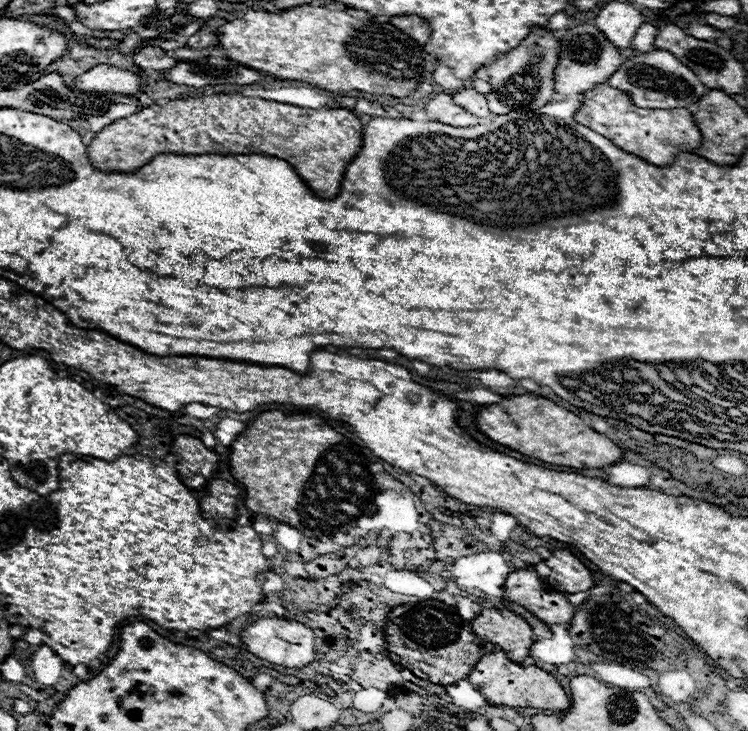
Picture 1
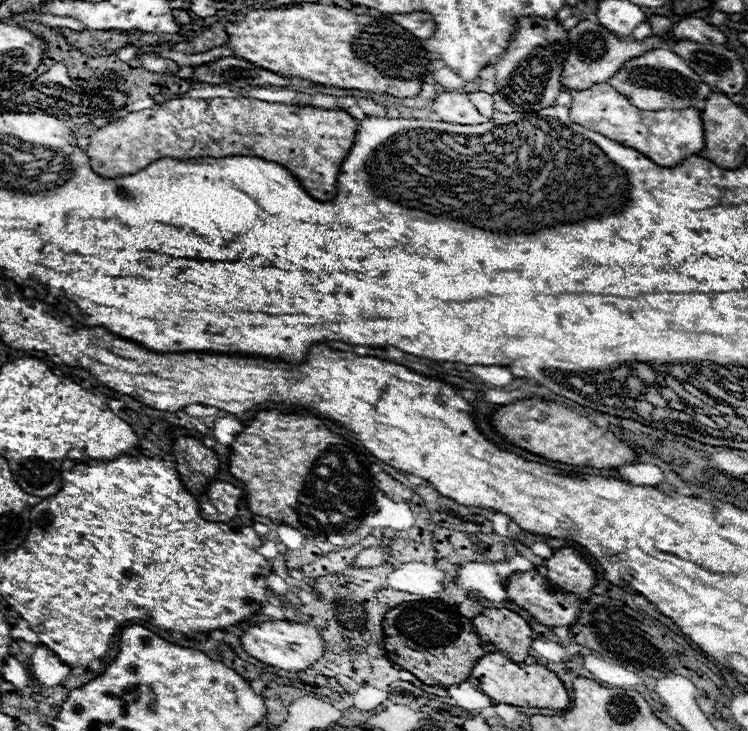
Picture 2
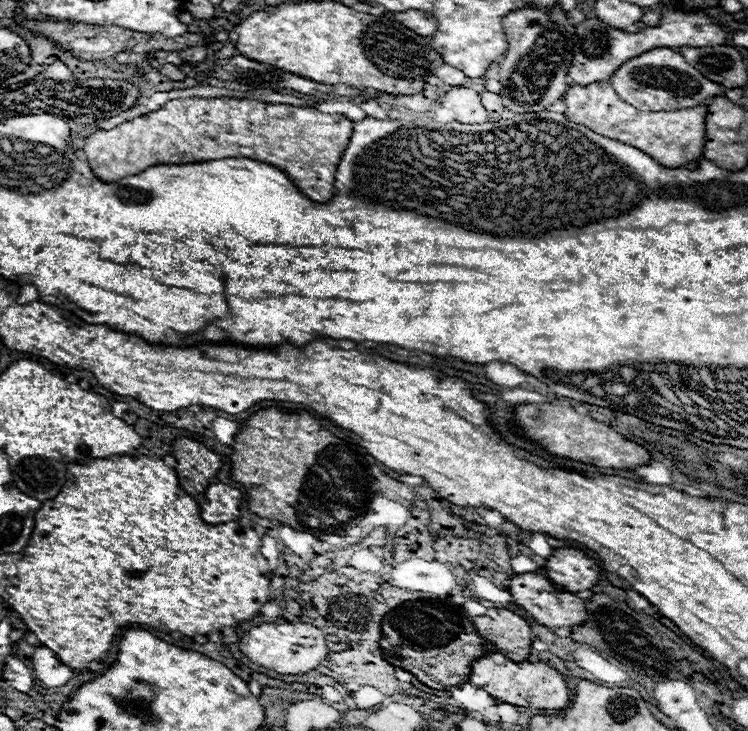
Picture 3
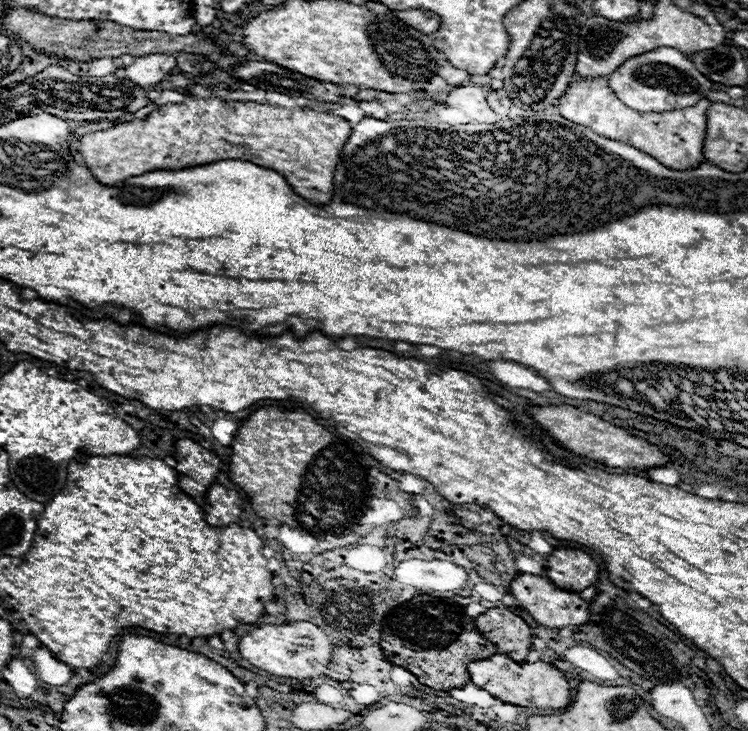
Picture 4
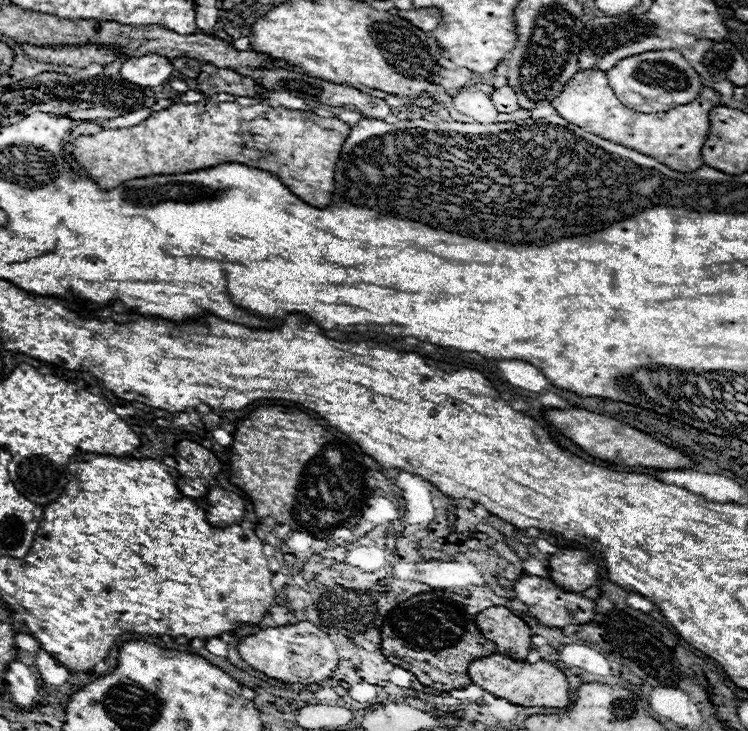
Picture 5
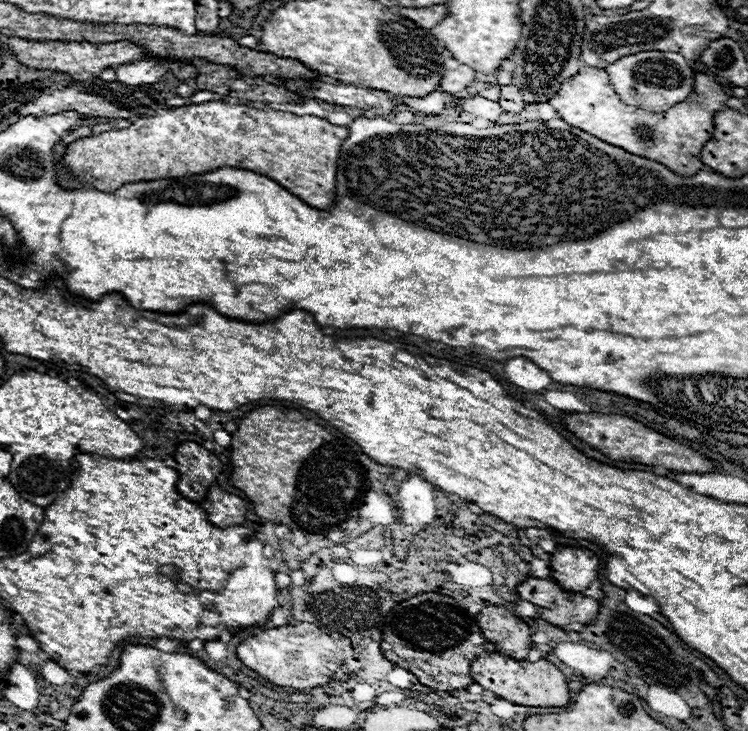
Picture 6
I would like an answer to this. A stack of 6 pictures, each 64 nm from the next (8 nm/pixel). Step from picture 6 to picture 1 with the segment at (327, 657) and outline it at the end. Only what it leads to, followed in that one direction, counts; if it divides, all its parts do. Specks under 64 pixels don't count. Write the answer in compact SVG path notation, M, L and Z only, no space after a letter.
M258 618L254 624L246 626L240 632L242 642L246 644L246 650L252 652L254 656L268 660L272 664L280 664L286 668L302 668L314 660L314 632L312 628L304 626L302 622L296 620L286 620L286 618Z

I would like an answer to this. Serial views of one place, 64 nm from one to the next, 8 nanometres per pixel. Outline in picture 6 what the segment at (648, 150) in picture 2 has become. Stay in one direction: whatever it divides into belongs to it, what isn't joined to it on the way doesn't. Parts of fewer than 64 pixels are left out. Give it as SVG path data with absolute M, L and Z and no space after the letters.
M584 66L576 76L568 78L556 96L548 102L564 122L608 142L624 148L626 152L656 160L664 164L668 170L680 176L692 176L704 168L700 160L702 146L712 138L714 132L714 114L716 110L726 108L726 100L732 92L724 92L718 84L718 78L702 72L696 72L694 94L668 108L666 112L644 112L640 108L632 108L624 104L610 86L610 78L600 68Z

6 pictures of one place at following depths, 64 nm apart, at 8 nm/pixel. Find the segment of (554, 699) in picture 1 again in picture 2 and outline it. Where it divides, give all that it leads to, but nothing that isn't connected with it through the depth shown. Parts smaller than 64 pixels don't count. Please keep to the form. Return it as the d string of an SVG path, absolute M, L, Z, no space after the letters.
M502 652L486 654L480 658L468 678L472 686L476 686L480 692L490 696L496 704L510 704L510 706L522 706L522 708L554 708L564 710L570 706L570 696L562 684L562 680L546 670L540 664L524 664L524 662L512 662Z

